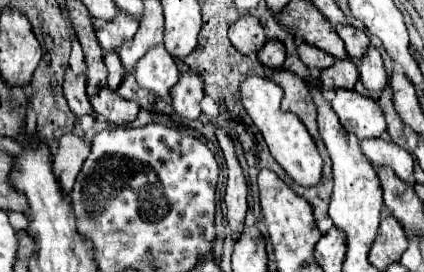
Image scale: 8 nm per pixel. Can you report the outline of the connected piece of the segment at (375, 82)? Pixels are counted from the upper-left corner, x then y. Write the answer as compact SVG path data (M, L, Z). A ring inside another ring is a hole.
M371 44L367 46L369 50L365 50L365 54L361 56L359 62L359 76L361 82L367 86L367 90L375 92L375 90L385 90L387 88L387 72L383 68L383 60L379 50Z

